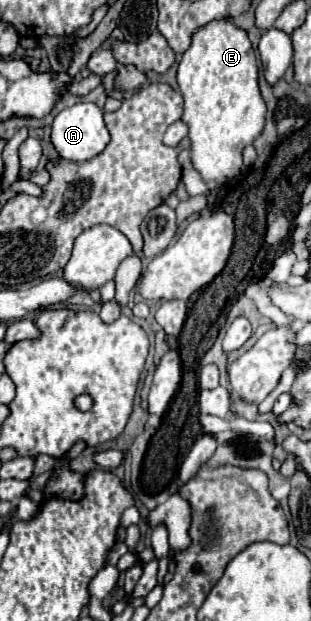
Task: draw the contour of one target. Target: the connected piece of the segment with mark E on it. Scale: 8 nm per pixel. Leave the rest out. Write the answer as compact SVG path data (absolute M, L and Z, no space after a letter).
M220 18L200 26L200 30L192 34L190 48L182 54L178 64L178 86L184 96L182 120L190 128L188 138L192 142L190 154L194 168L202 174L204 182L226 184L228 180L238 178L242 172L242 148L260 136L266 116L266 104L258 90L258 62L248 32L238 28L230 18Z

